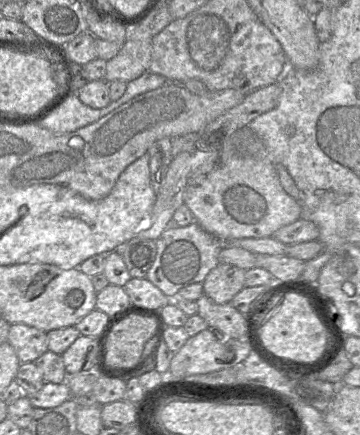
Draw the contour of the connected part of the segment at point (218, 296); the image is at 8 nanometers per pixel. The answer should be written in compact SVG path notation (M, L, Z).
M219 263L203 281L203 292L217 304L230 303L245 287L245 270L227 263Z

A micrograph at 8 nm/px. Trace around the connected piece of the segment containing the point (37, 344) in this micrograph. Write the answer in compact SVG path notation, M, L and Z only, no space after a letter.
M11 324L7 341L21 363L34 362L48 351L47 332L25 324Z

